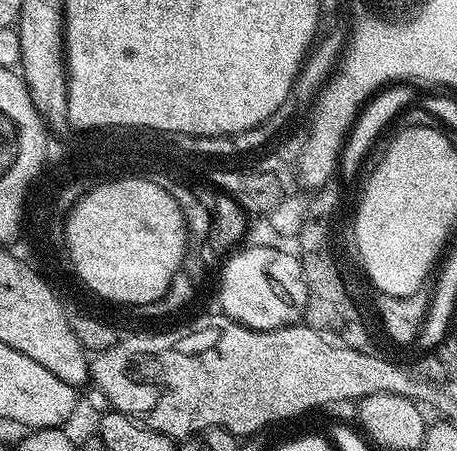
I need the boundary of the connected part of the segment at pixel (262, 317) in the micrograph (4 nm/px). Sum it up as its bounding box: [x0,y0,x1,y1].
[219,246,308,331]

